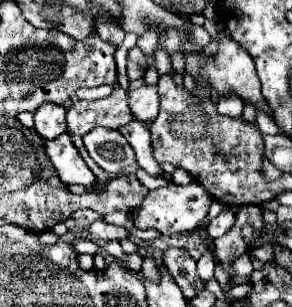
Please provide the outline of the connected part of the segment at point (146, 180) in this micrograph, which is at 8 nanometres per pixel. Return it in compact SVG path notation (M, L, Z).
M139 169L135 175L137 175L139 183L141 183L143 187L147 187L147 189L159 189L159 187L163 187L163 185L169 183L165 177L153 177L153 175L145 173L143 169Z

